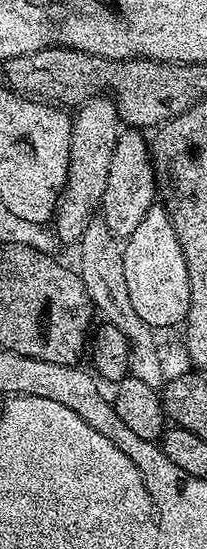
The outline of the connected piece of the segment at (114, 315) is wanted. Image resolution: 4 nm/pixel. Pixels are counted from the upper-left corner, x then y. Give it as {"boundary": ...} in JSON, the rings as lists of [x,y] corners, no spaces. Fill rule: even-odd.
{"boundary":[[[94,214],[84,227],[84,233],[80,238],[81,256],[77,268],[78,275],[88,290],[89,298],[94,304],[94,309],[108,323],[115,325],[128,338],[129,342],[129,371],[128,373],[147,383],[152,388],[158,389],[164,385],[161,379],[161,370],[157,362],[157,354],[153,350],[153,342],[147,330],[149,323],[143,322],[135,308],[131,304],[131,298],[127,289],[126,271],[123,270],[124,249],[108,226],[104,215]]]}

